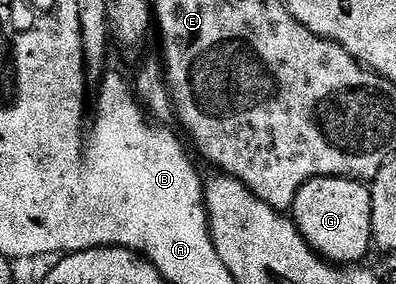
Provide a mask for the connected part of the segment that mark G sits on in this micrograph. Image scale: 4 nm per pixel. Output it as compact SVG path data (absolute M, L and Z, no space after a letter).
M314 177L294 190L290 220L308 248L332 263L346 262L343 260L354 251L359 241L361 201L355 198L355 183L349 177Z

